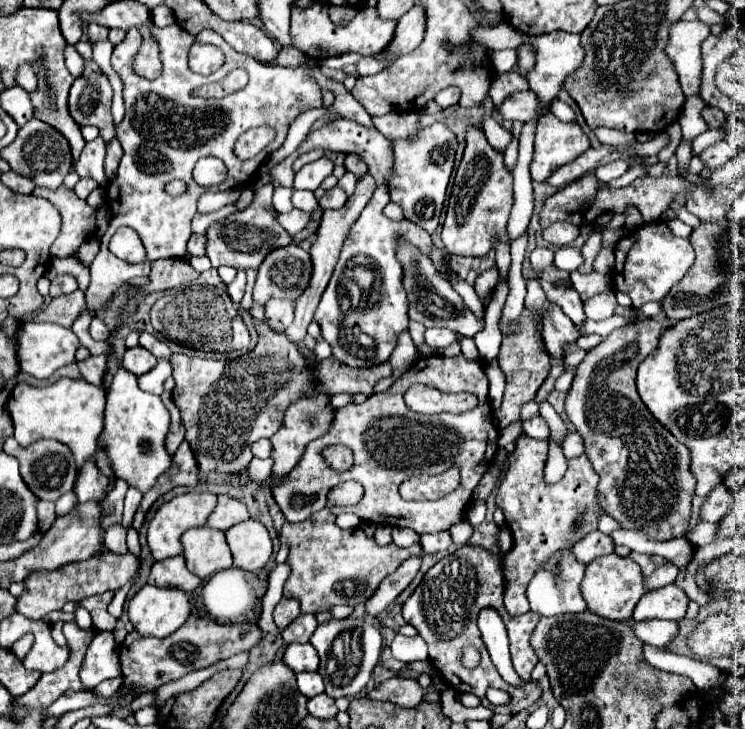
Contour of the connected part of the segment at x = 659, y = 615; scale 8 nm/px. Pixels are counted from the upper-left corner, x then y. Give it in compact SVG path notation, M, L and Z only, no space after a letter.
M675 583L665 585L661 589L651 589L645 591L645 595L639 599L633 619L681 619L685 617L689 597L685 595L683 589L679 589Z

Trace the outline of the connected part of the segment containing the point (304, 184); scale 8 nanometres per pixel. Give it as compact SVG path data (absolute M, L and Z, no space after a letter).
M325 157L301 167L297 173L295 173L295 179L293 179L294 190L310 190L315 191L321 185L321 181L331 175L333 171L333 163Z

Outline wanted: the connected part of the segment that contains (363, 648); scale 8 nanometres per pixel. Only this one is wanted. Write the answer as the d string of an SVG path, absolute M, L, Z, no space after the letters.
M349 617L349 619L341 619L341 621L331 619L327 623L321 623L311 637L311 645L315 647L315 651L319 653L319 659L321 659L319 675L325 681L325 693L333 699L359 695L365 689L367 681L371 679L373 667L379 661L381 643L383 643L383 637L381 637L379 629L367 621Z

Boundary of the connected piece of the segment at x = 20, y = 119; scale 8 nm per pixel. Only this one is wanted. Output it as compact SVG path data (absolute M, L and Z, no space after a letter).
M21 87L5 89L1 93L1 103L3 103L3 109L13 117L13 121L19 123L19 127L25 125L33 117L31 99L29 99L27 91L23 91Z

